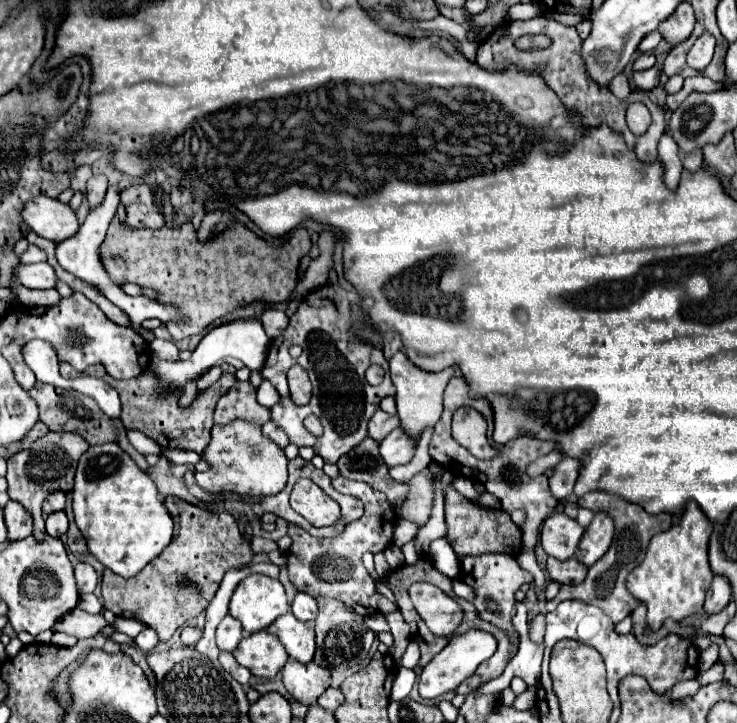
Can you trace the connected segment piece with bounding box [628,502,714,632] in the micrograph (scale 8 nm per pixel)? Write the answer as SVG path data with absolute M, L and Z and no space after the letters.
M688 502L680 520L668 532L660 532L650 540L644 562L628 574L628 592L632 592L638 602L646 604L646 624L652 632L656 632L666 618L682 622L692 614L702 612L706 590L714 578L708 568L710 532L710 520L694 502Z

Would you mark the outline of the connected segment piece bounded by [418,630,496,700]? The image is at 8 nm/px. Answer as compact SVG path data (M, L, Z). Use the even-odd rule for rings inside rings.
M468 630L466 634L460 636L452 636L448 646L436 654L424 668L418 680L418 692L424 700L434 700L446 692L452 692L458 688L458 684L462 680L466 680L468 676L474 674L476 666L484 660L488 660L492 654L496 652L496 640L492 636L488 636L488 632L482 630Z

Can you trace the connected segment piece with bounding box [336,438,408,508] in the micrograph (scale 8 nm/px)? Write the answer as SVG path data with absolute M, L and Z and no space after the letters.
M372 438L362 440L356 448L352 448L352 452L344 454L336 466L340 470L340 476L366 482L372 488L384 492L390 504L394 504L396 508L400 508L402 500L406 498L408 484L398 484L390 478L388 468L378 456L378 442L374 442Z

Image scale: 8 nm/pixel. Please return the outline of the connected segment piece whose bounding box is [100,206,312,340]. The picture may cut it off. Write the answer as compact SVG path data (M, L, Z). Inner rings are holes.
M120 206L100 246L104 268L116 284L132 282L150 288L158 294L156 302L172 304L180 310L180 318L166 324L174 340L200 334L220 316L240 306L252 302L286 302L288 292L296 288L300 260L308 256L312 246L304 228L298 228L280 250L240 224L232 224L220 236L198 244L196 230L190 222L182 228L130 230L122 224L124 216L126 210Z

